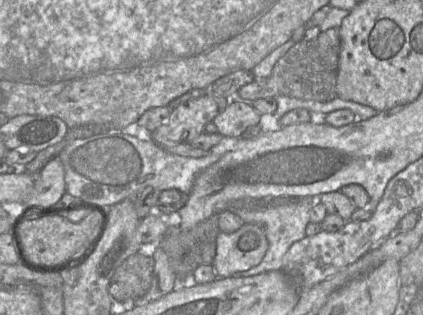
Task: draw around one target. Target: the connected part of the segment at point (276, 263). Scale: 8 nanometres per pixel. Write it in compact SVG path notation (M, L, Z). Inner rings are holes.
M312 197L272 198L271 204L279 204L278 206L268 207L267 209L261 210L243 208L241 211L236 213L239 217L242 218L244 223L256 224L264 230L268 240L268 249L260 264L247 271L238 272L232 277L244 278L266 273L272 270L281 270L282 259L290 246L306 237L305 229L307 224L310 222L310 209L316 200L318 199Z

